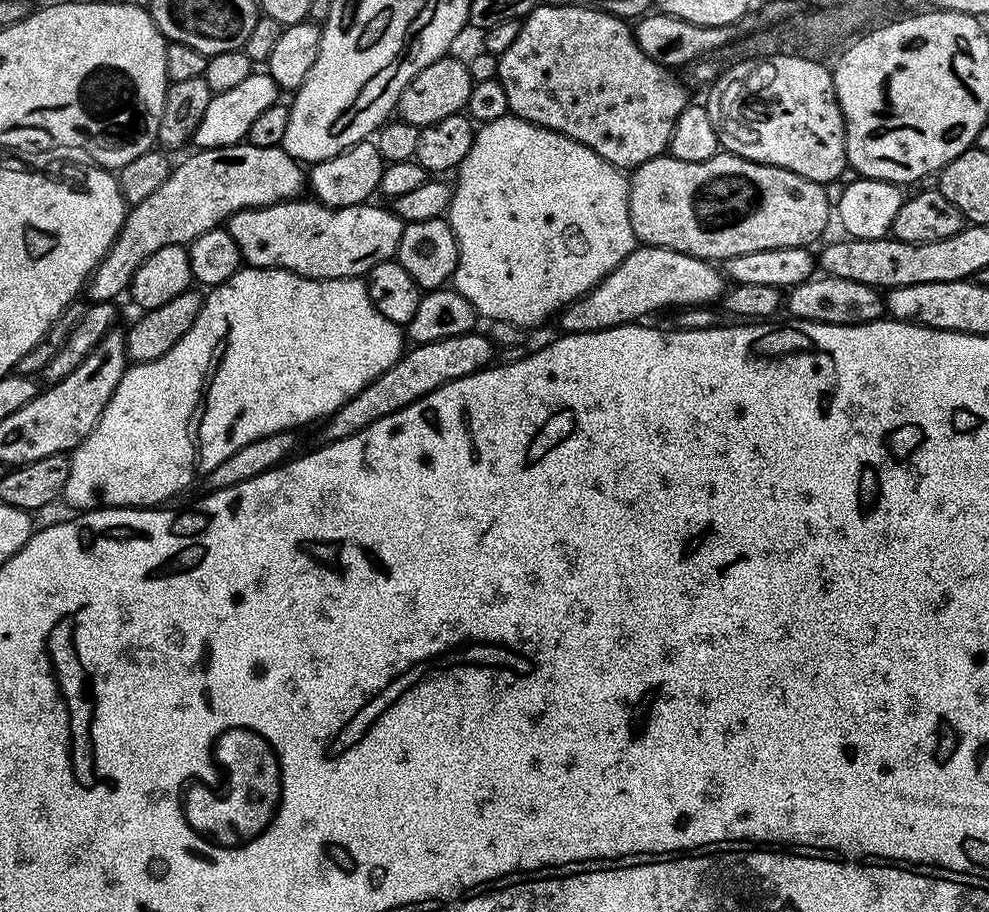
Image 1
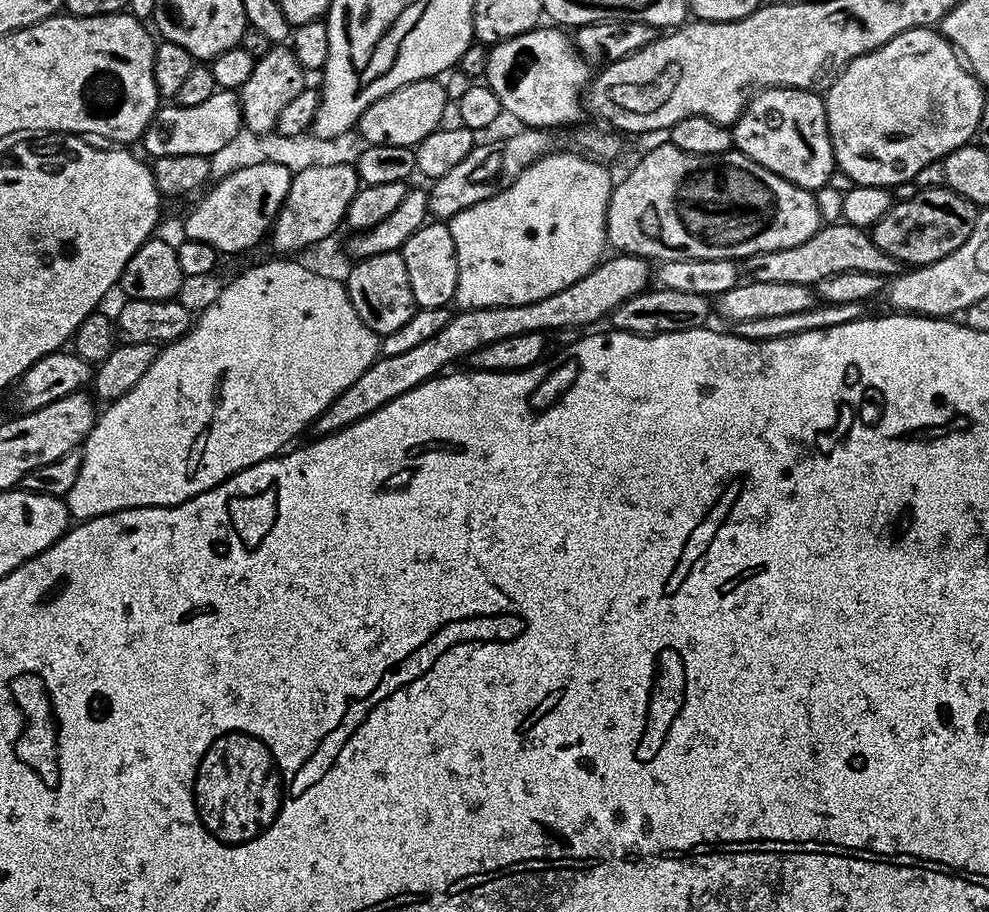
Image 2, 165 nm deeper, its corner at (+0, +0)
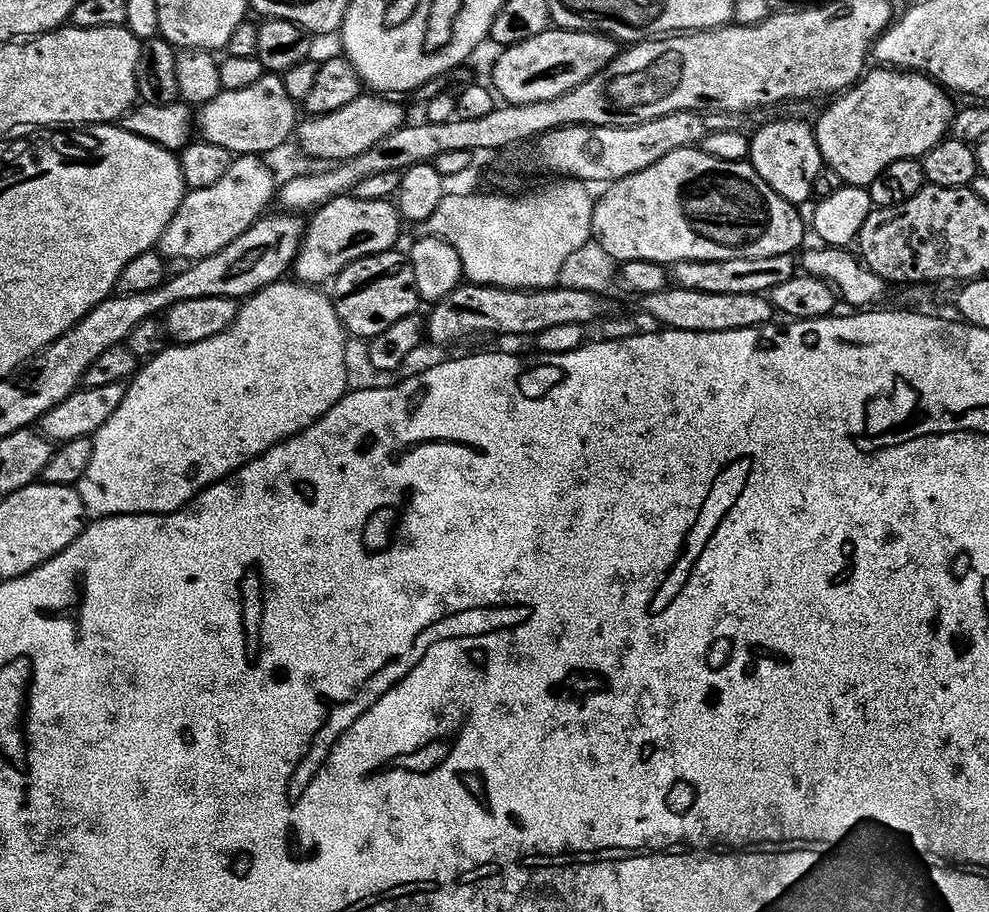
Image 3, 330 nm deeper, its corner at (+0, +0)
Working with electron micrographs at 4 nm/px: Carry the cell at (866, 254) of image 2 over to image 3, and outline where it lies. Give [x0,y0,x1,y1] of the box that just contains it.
[670,253,798,294]

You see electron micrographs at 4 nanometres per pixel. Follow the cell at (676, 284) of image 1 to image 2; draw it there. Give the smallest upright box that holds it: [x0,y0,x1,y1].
[311,254,650,437]

